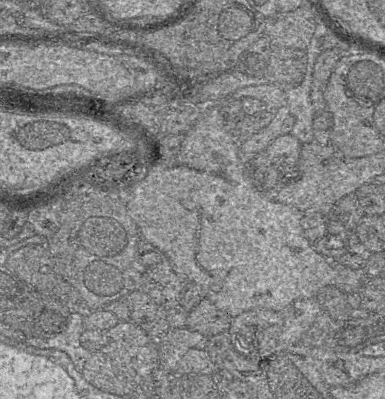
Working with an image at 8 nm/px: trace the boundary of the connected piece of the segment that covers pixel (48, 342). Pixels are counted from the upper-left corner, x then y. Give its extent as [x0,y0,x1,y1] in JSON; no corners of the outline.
[26,313,92,372]

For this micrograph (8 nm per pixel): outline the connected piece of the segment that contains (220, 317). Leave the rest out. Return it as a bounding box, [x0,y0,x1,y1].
[186,298,231,337]

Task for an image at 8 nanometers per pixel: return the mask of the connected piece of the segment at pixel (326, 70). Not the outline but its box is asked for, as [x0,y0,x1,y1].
[310,50,343,115]

